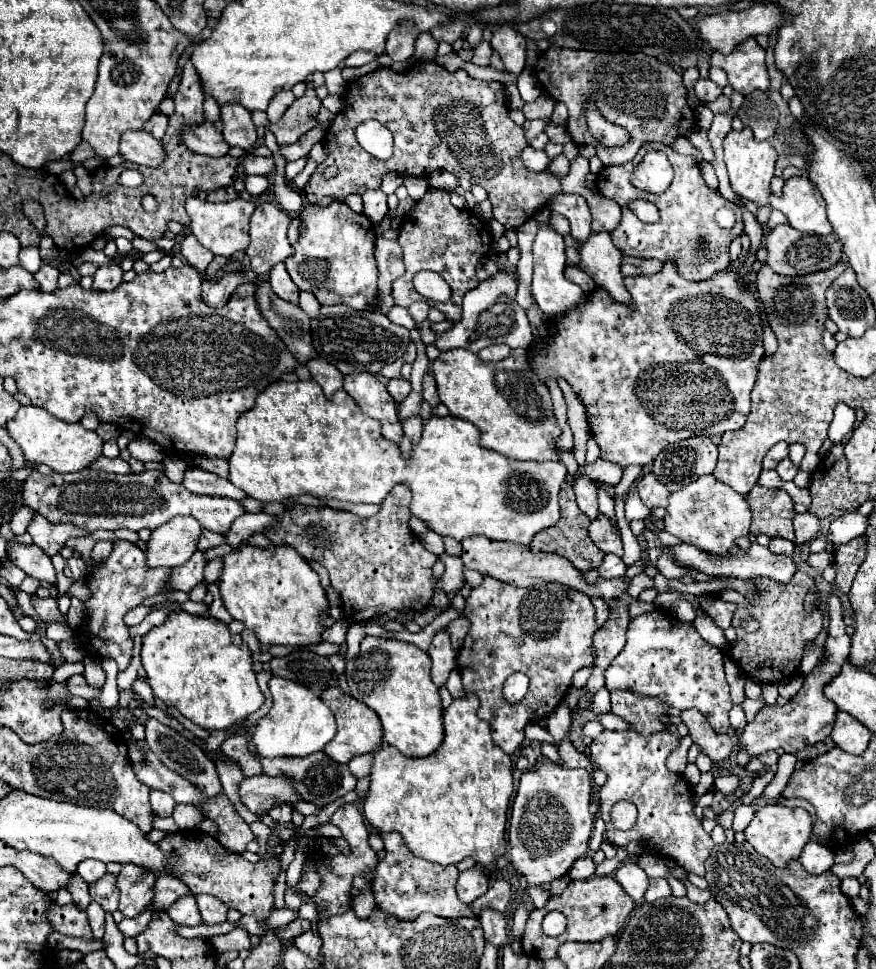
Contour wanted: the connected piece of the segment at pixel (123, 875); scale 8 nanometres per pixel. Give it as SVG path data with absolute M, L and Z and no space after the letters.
M122 864L118 874L118 888L120 888L120 910L126 918L136 918L146 908L150 908L154 900L154 884L156 876L134 864Z

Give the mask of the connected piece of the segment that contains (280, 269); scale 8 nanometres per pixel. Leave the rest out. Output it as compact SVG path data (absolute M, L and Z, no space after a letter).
M278 264L270 270L270 286L272 290L286 302L298 304L298 288L294 286L294 282L288 278L284 264Z

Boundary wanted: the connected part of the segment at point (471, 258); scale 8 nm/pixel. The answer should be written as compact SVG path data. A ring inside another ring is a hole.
M430 188L422 200L416 202L416 206L408 212L404 218L404 224L400 228L398 244L404 250L404 264L406 272L398 282L394 282L394 300L398 306L408 308L412 302L418 300L418 292L414 290L414 276L422 270L432 270L438 272L448 286L452 288L452 298L446 304L432 302L434 308L446 314L448 320L458 322L462 316L462 298L468 290L476 288L480 284L476 276L476 266L492 252L492 236L490 236L490 226L484 222L476 212L462 208L458 210L450 202L450 192L446 190L434 190Z

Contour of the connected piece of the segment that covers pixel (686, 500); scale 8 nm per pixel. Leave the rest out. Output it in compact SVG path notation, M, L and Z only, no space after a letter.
M712 474L702 476L682 490L674 492L666 510L666 532L678 536L686 544L694 544L712 554L726 554L726 550L736 546L734 540L738 536L748 536L752 520L746 498L738 494L732 486L716 480Z

